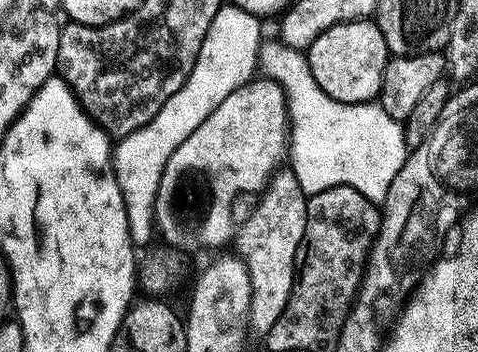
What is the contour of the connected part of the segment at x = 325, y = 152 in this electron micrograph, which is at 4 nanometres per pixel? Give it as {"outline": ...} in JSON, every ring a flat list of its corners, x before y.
{"outline":[[260,40,257,65,266,80,275,81,283,89,289,122,289,167,295,173,303,194,320,193,329,187,344,185,353,187,372,203,385,200,389,183,405,163,409,152,400,122,391,118,378,103,341,103,325,95,325,91,321,91,321,87,317,87,317,81,313,79,306,52,289,47,278,40]]}

